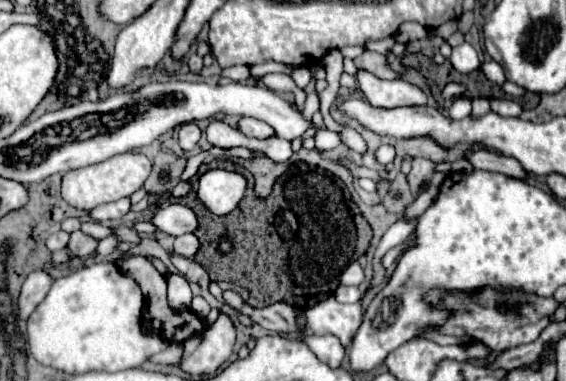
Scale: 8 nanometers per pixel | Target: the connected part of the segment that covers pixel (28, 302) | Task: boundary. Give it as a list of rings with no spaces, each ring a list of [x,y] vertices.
[[[36,269],[26,277],[22,291],[20,291],[20,299],[18,299],[22,319],[28,319],[30,313],[42,303],[42,299],[50,291],[52,283],[54,283],[54,277],[50,273],[46,273],[44,269]]]

